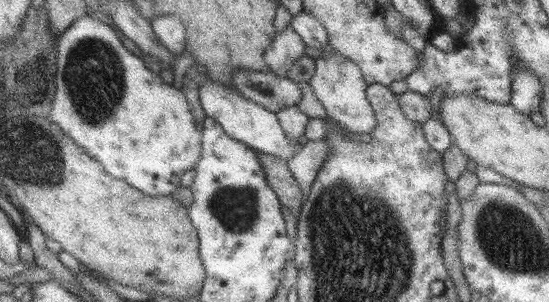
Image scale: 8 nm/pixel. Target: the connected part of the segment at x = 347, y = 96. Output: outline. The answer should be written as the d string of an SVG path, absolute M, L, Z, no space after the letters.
M329 47L322 51L322 54L314 60L314 72L308 81L314 96L318 98L322 107L325 108L326 116L339 126L342 126L350 133L360 134L368 133L375 128L374 111L370 103L366 101L366 82L364 82L360 68L348 58L340 56L338 52Z

